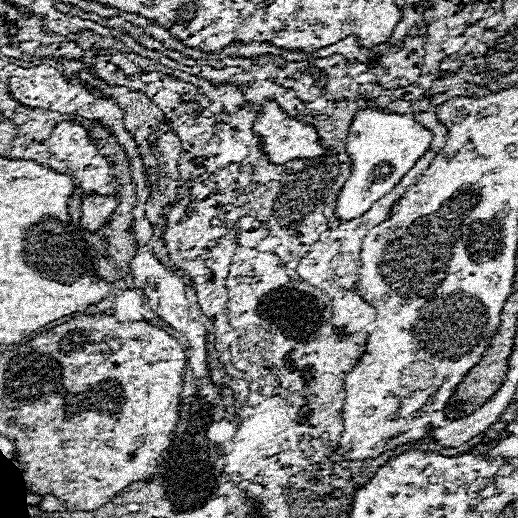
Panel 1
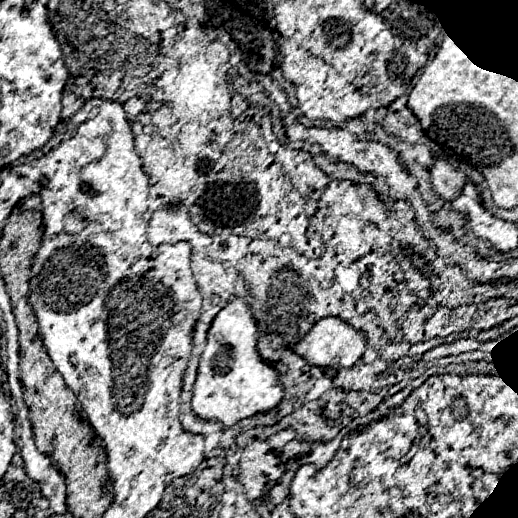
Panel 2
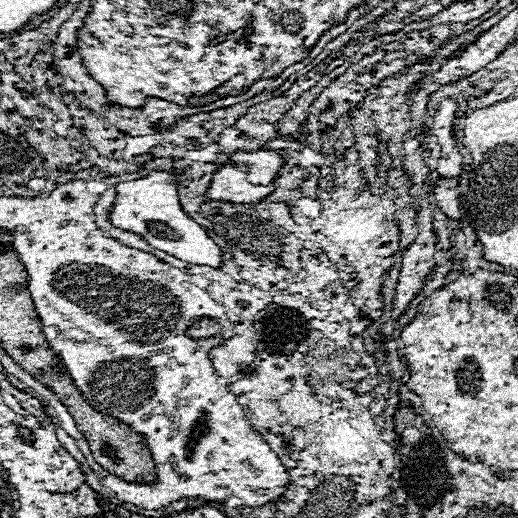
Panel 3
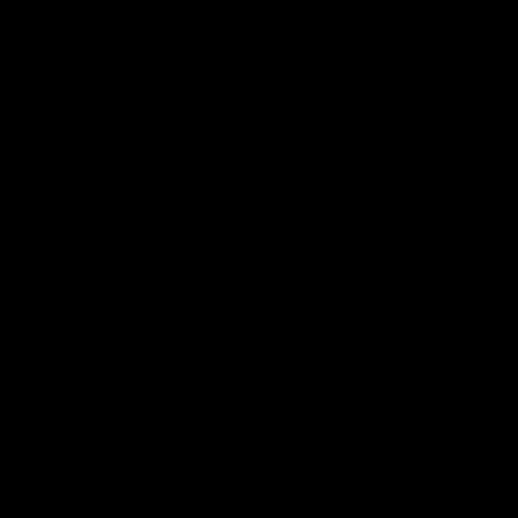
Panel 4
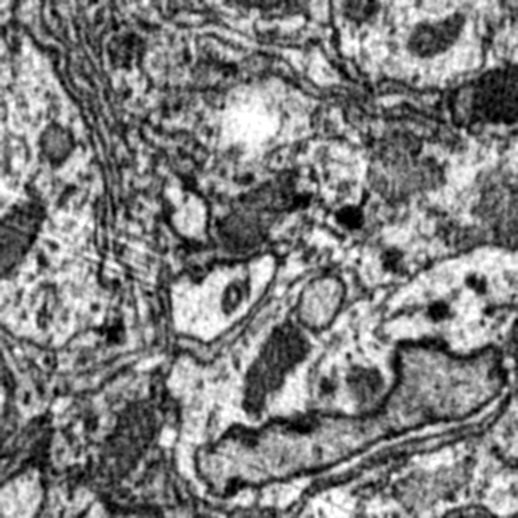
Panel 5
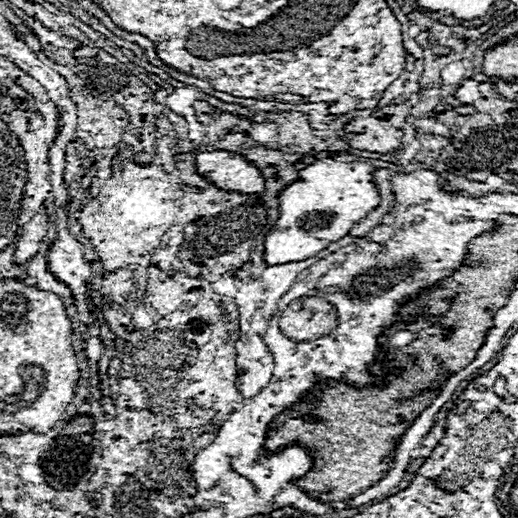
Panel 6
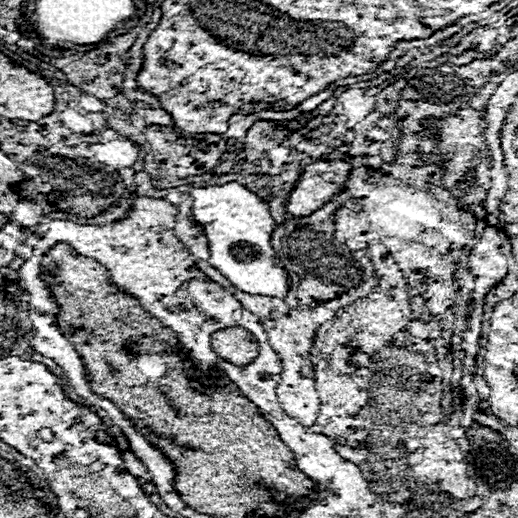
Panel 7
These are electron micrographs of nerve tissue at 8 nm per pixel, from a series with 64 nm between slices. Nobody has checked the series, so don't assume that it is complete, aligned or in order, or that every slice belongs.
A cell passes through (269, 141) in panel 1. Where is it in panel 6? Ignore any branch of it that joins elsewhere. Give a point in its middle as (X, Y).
(234, 173)

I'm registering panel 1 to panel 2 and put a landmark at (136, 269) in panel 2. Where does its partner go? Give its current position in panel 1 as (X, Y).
(395, 301)

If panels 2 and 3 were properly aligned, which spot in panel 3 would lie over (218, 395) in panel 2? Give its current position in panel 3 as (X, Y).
(127, 209)

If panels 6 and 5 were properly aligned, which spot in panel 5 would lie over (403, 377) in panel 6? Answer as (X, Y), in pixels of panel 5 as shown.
(369, 400)

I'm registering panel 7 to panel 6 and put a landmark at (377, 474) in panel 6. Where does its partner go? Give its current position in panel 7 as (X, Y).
(182, 494)

